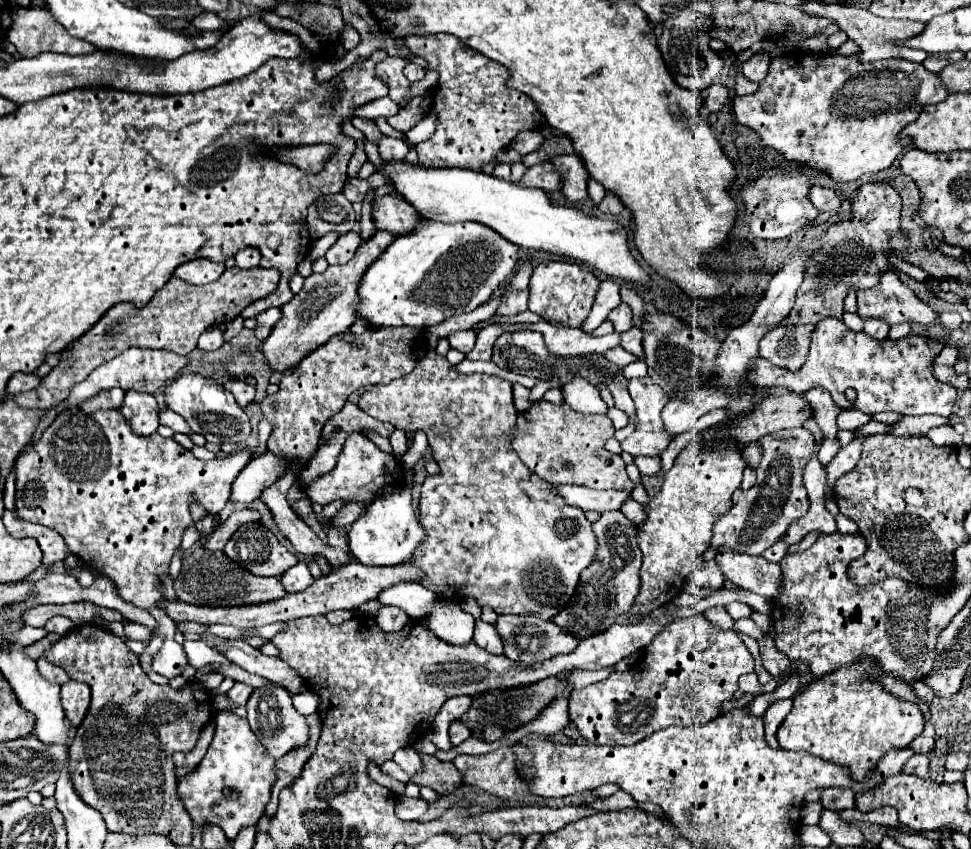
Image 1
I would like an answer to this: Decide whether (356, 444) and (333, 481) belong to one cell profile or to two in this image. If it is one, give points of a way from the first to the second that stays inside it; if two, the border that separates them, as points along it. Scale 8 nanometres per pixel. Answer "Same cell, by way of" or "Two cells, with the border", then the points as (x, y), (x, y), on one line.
Same cell, by way of (355, 468)

